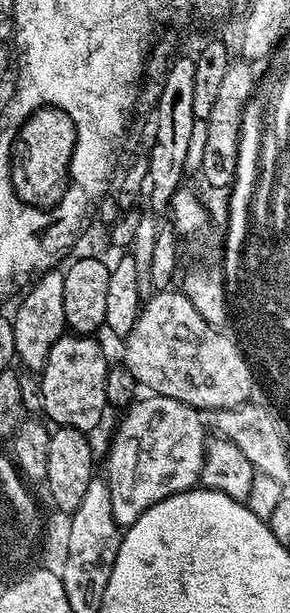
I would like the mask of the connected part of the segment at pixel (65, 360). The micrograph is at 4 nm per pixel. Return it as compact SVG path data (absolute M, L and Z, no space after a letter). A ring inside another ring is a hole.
M65 332L56 341L54 348L50 348L50 356L46 356L46 364L44 369L39 371L38 377L45 405L42 414L53 427L65 426L92 432L103 420L104 410L109 409L106 400L106 376L110 359L104 355L103 348L96 340L87 334Z

